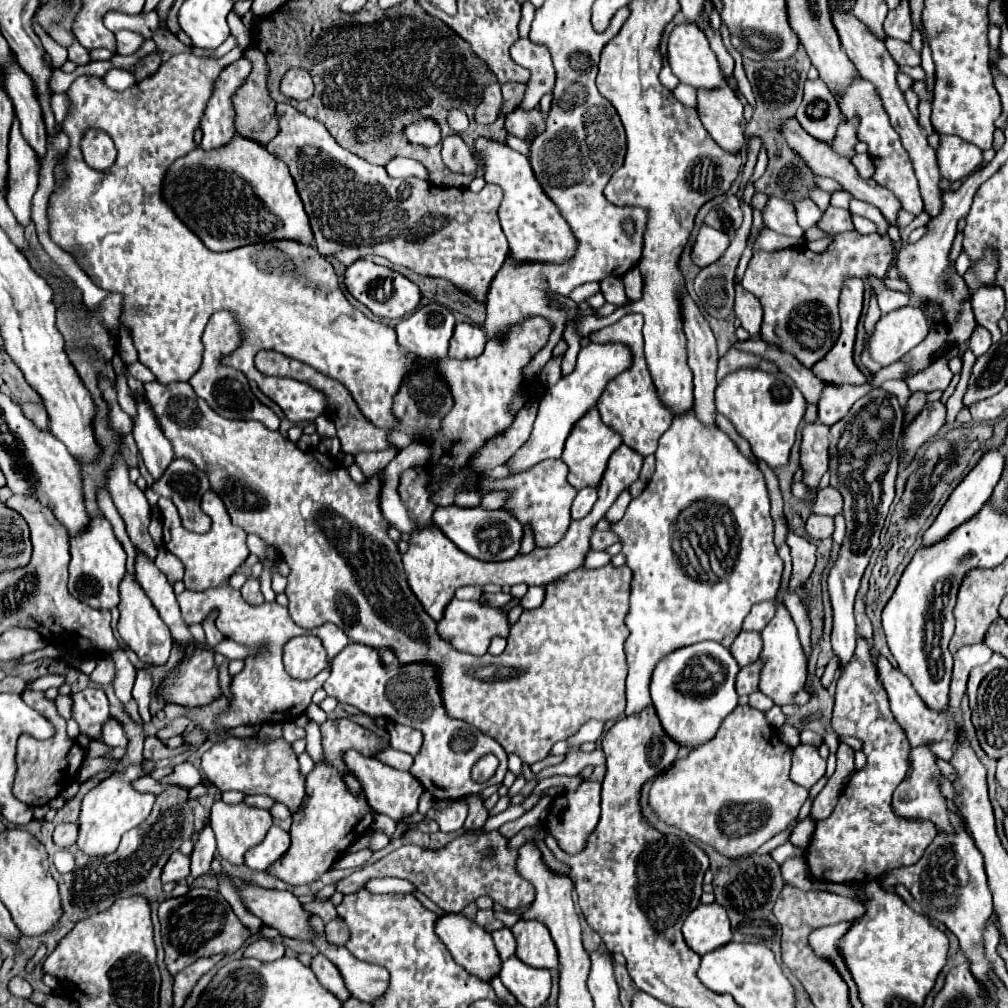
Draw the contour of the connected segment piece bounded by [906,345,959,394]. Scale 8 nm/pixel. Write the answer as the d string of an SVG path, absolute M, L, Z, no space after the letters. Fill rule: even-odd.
M954 346L945 356L936 358L930 368L924 368L922 372L918 372L918 376L906 380L908 388L912 392L934 392L934 390L940 390L944 392L952 380L952 372L948 367L948 361L951 359L951 355L956 355L959 352L959 346Z

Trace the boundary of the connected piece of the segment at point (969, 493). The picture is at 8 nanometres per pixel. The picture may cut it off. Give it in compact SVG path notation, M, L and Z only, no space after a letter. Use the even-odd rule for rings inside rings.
M988 452L982 456L982 460L968 472L968 476L956 486L956 490L950 494L950 498L946 500L944 508L940 510L938 518L934 520L934 524L924 532L924 538L922 538L922 548L926 546L932 546L940 540L944 540L954 528L962 526L964 522L968 522L970 518L974 518L980 510L982 510L982 504L988 502L994 486L998 484L1000 480L1000 472L1002 472L1002 452Z

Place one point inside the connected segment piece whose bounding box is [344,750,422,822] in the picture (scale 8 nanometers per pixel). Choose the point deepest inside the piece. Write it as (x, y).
(391, 792)

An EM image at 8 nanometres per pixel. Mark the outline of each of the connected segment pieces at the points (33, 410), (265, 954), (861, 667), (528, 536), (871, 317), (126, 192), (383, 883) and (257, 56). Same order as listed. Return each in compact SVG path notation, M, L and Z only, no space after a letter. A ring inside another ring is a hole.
M22 402L20 408L22 408L24 416L34 422L36 428L48 430L48 414L46 414L46 410L44 410L42 404L36 404L36 402Z
M258 938L246 946L244 956L256 958L260 962L272 962L272 960L278 960L284 956L284 944L274 942L274 940L266 940L266 938Z
M858 636L854 656L842 668L836 682L832 716L832 730L838 736L854 736L862 740L868 762L850 778L832 814L826 820L816 822L814 836L806 848L810 874L830 884L870 882L886 870L914 864L922 858L926 846L938 832L930 820L904 818L892 808L892 792L908 772L910 744L888 708L886 690L878 680L870 648L870 642L864 636Z
M524 524L524 540L522 540L520 552L530 552L532 548L536 548L536 542L534 542L534 528L532 528L532 524Z
M872 288L872 296L870 296L870 304L868 304L868 314L866 314L866 332L870 334L872 330L874 330L874 324L878 322L878 318L880 318L880 310L878 310L878 302L876 302L876 290Z
M234 48L230 50L226 56L222 58L198 58L194 54L174 54L170 60L162 62L160 68L144 78L142 82L136 82L134 86L130 86L128 90L124 92L112 92L108 90L100 78L96 76L80 76L76 78L70 88L66 90L66 96L68 96L68 116L66 120L62 122L62 132L70 138L70 148L66 150L66 182L64 184L56 184L56 188L52 190L50 198L48 198L48 206L46 206L46 216L48 216L48 232L50 232L50 238L62 248L66 250L68 254L74 256L74 260L78 262L78 266L90 276L90 280L104 288L104 290L110 290L110 292L118 292L124 296L124 312L122 312L122 320L128 324L130 332L132 332L132 338L134 338L134 346L138 350L138 358L140 362L150 368L156 376L156 380L160 384L170 384L170 382L188 382L190 376L194 376L194 372L198 372L200 364L202 364L202 342L200 342L200 336L204 332L204 326L206 326L206 318L210 318L214 312L218 310L230 310L234 314L234 320L240 328L240 346L236 348L236 352L232 352L228 356L228 366L240 370L246 374L248 380L254 380L258 384L260 390L264 390L264 394L274 400L282 412L286 414L288 420L292 422L314 422L316 416L320 416L326 408L326 402L322 400L324 396L314 390L314 388L306 388L306 384L298 382L298 380L284 380L284 378L272 378L272 376L260 376L260 372L256 370L254 366L254 356L258 350L276 350L276 352L282 352L282 354L288 354L290 358L294 360L300 360L304 364L310 364L312 368L316 368L318 372L324 372L326 376L330 378L336 378L340 380L348 390L350 394L354 396L358 408L362 410L362 414L372 422L372 424L378 424L380 428L390 428L390 424L394 424L394 416L390 416L390 402L392 402L392 396L394 396L394 390L398 390L398 384L402 382L402 376L414 368L414 362L416 362L416 356L402 350L396 342L396 336L394 336L394 328L386 326L386 324L380 324L380 322L372 322L370 318L366 318L360 310L354 310L348 300L344 298L340 286L338 286L338 278L334 274L334 268L332 264L322 256L318 254L318 250L314 246L306 246L306 244L294 244L292 240L274 240L274 242L264 242L264 244L250 244L250 246L242 246L242 248L236 248L236 250L230 250L230 252L212 252L208 250L202 240L198 240L198 236L194 232L190 232L190 228L186 228L176 216L174 212L170 212L170 208L166 208L166 204L162 204L162 196L158 196L160 188L162 188L162 176L166 174L166 168L178 158L178 156L184 156L186 152L194 150L196 144L194 144L194 130L198 128L200 124L200 116L202 116L202 110L206 106L206 100L212 96L212 82L216 80L218 72L226 66L226 64L232 64L234 60L242 58L242 50L240 48ZM86 124L100 124L102 130L106 130L110 134L110 138L114 140L116 144L116 162L108 168L108 170L94 170L90 168L84 158L82 158L82 152L80 152L80 132L86 128Z
M386 878L386 880L370 880L366 884L366 888L370 892L376 894L388 894L388 892L404 892L404 894L414 894L416 886L410 884L408 880L400 880L400 878Z
M248 48L244 52L244 58L250 60L252 72L244 80L242 88L238 88L236 94L232 96L234 98L232 104L234 104L234 110L236 110L236 132L266 146L278 134L278 122L276 122L276 116L274 116L276 102L268 96L268 88L266 88L266 60L264 60L264 54L258 48Z

